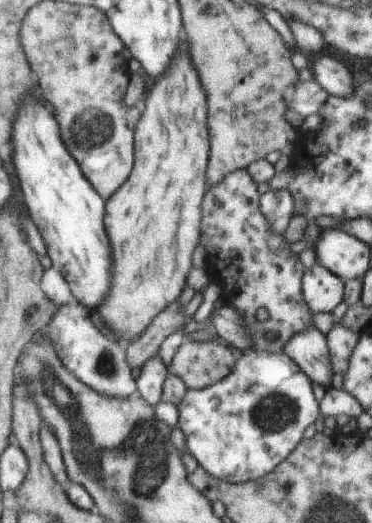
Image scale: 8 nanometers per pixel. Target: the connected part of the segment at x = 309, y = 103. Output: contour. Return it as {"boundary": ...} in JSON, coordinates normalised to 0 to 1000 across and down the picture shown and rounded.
{"boundary":[[[833,153],[801,155],[780,163],[763,185],[774,208],[820,226],[852,218],[884,182],[855,164],[847,153]]]}

